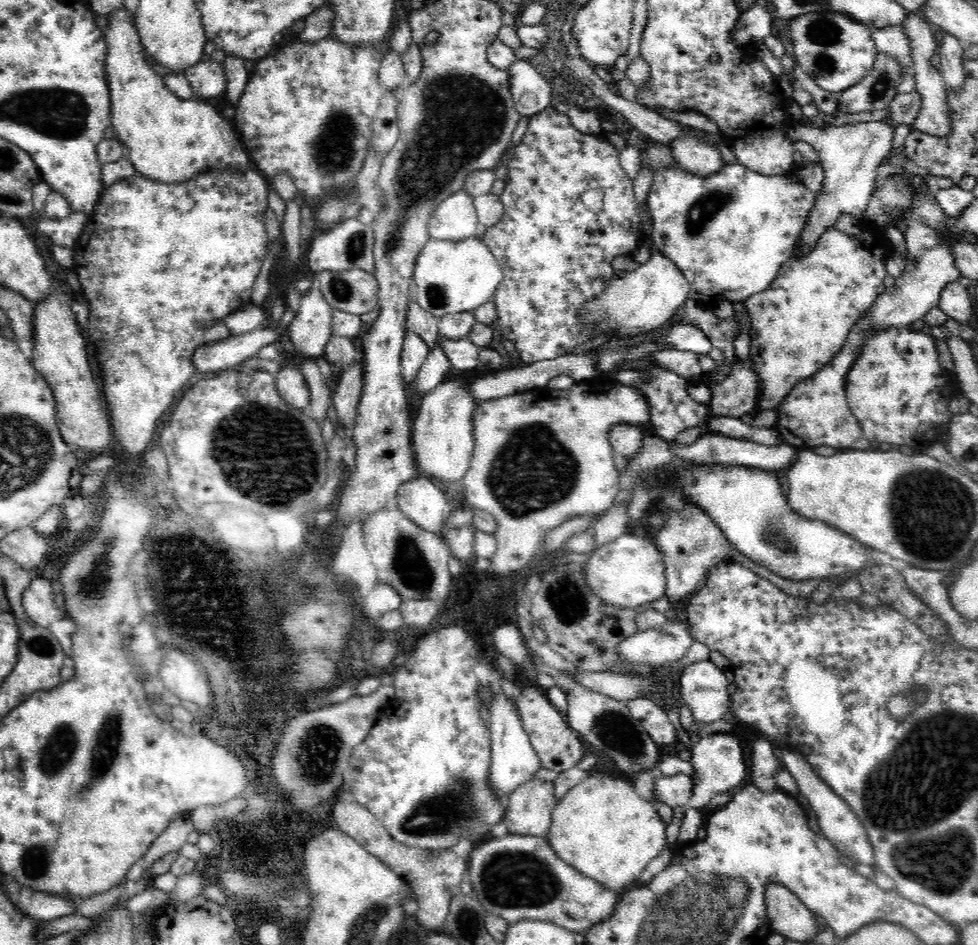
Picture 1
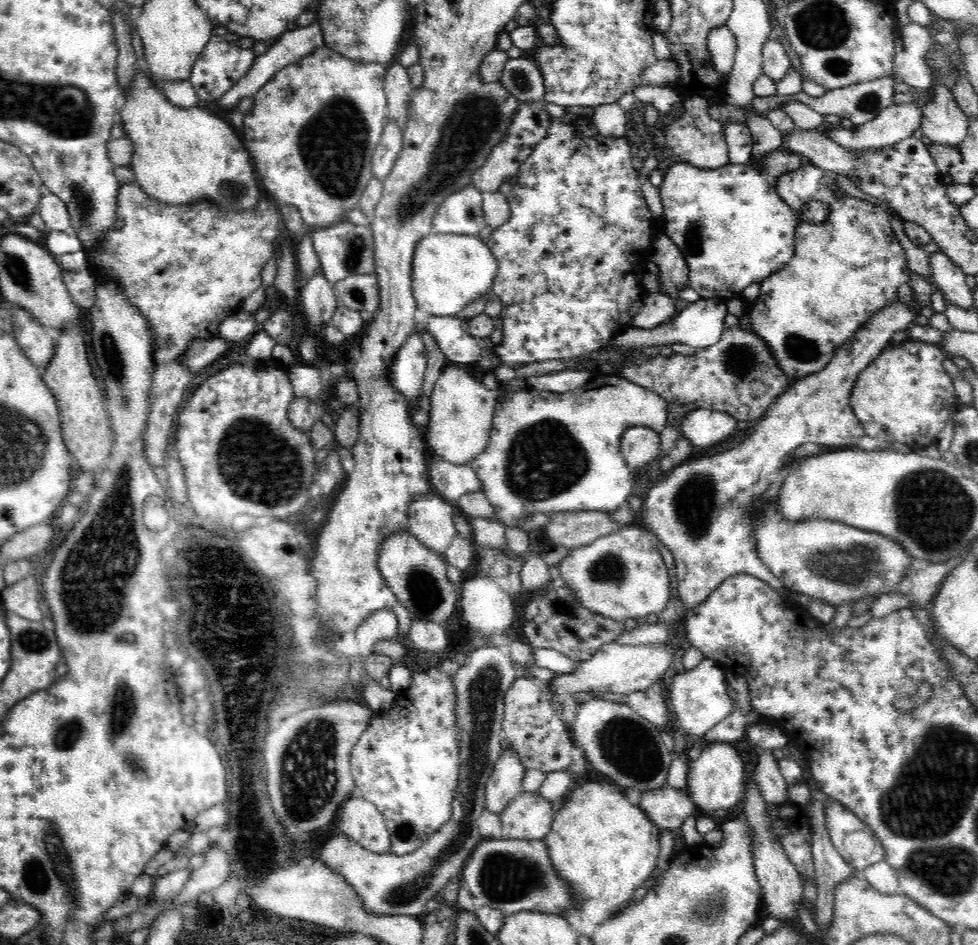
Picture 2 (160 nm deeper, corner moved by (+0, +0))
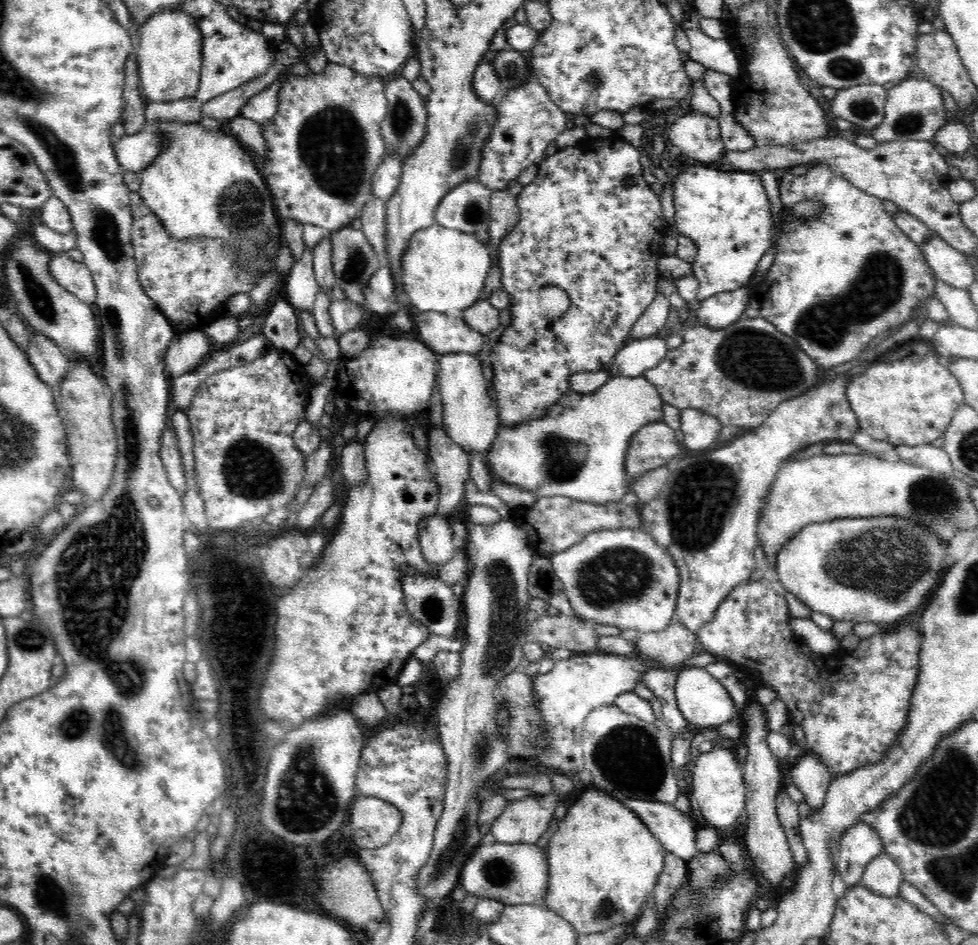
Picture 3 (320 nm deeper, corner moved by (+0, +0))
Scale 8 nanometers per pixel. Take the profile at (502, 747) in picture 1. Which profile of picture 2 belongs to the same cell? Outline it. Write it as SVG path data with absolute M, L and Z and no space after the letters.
M502 742L502 754L486 786L485 808L496 814L500 814L523 791L521 786L526 768L510 745Z

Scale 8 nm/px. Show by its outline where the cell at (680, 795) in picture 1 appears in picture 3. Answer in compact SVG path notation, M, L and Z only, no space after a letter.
M626 797L622 802L649 828L650 833L672 854L689 861L696 848L698 824L689 812L683 815L674 804Z

